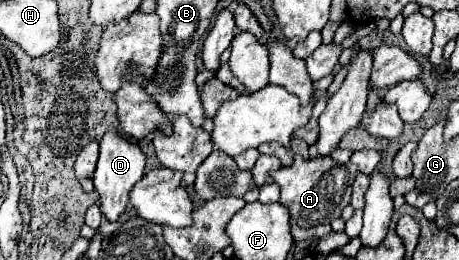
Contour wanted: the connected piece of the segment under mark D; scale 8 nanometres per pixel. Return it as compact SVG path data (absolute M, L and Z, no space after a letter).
M114 131L104 135L104 141L100 143L98 167L94 173L94 189L100 195L100 209L108 221L118 221L126 211L128 191L134 187L134 183L138 183L144 177L144 163L146 163L146 157L138 145L128 143Z

